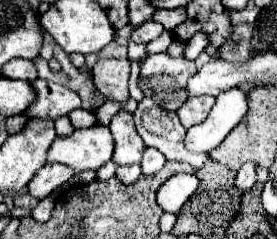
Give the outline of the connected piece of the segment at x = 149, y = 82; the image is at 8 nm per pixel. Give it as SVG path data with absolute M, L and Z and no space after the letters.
M166 53L146 57L140 71L140 87L146 97L152 97L160 107L176 111L186 103L186 83L196 73L194 61L184 57L172 59Z

